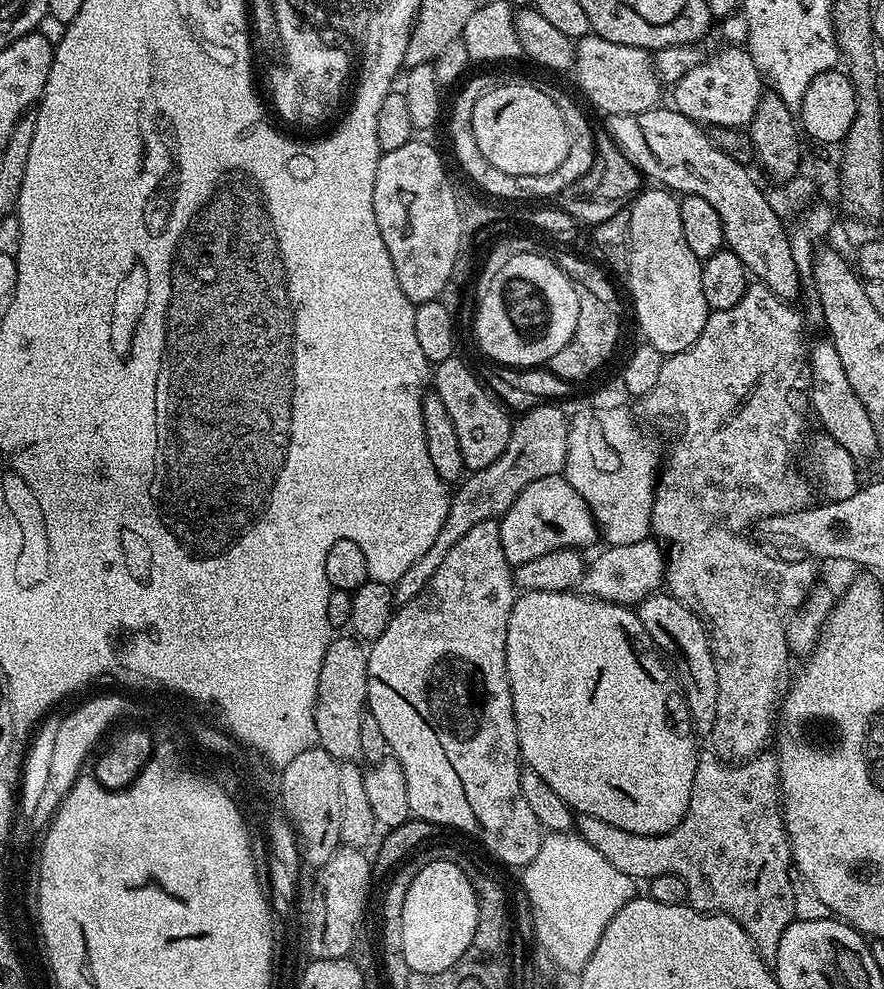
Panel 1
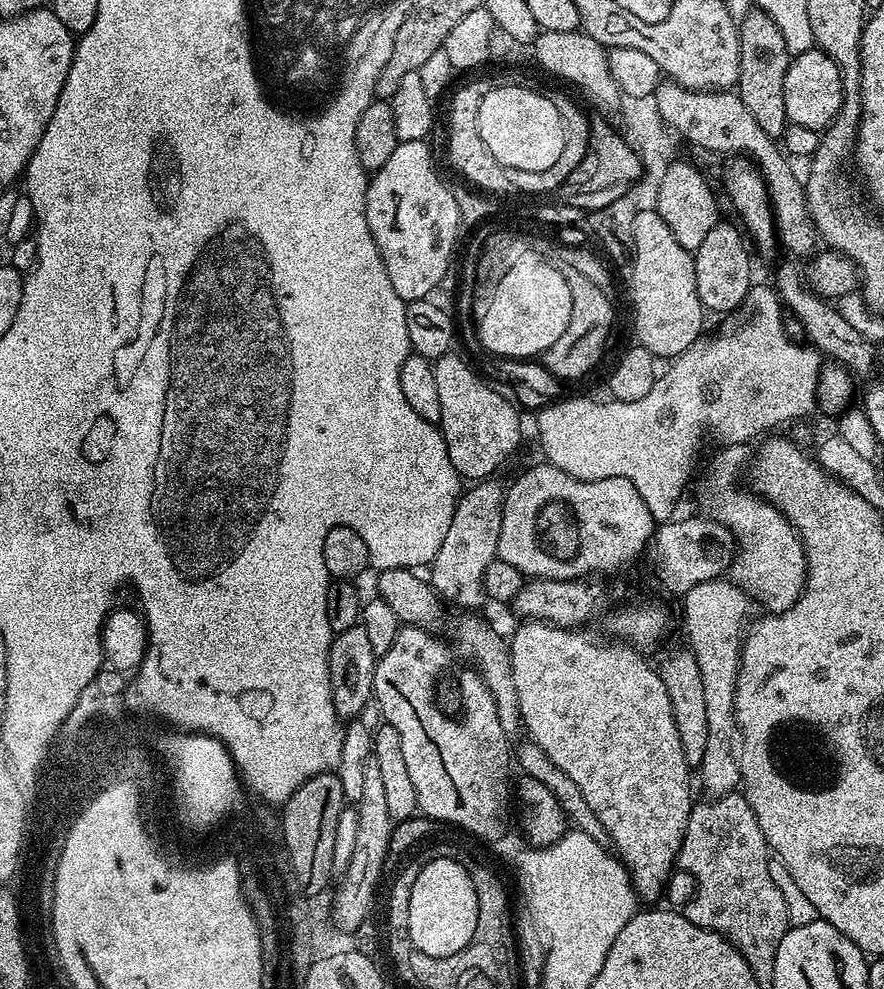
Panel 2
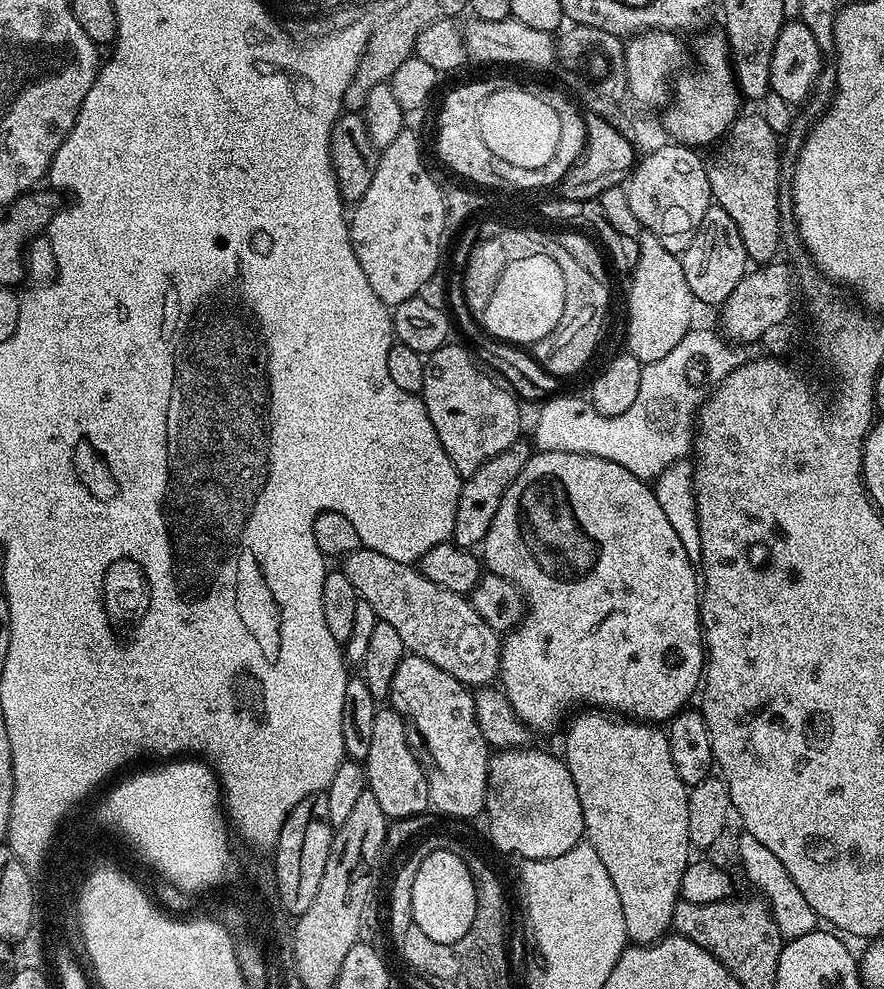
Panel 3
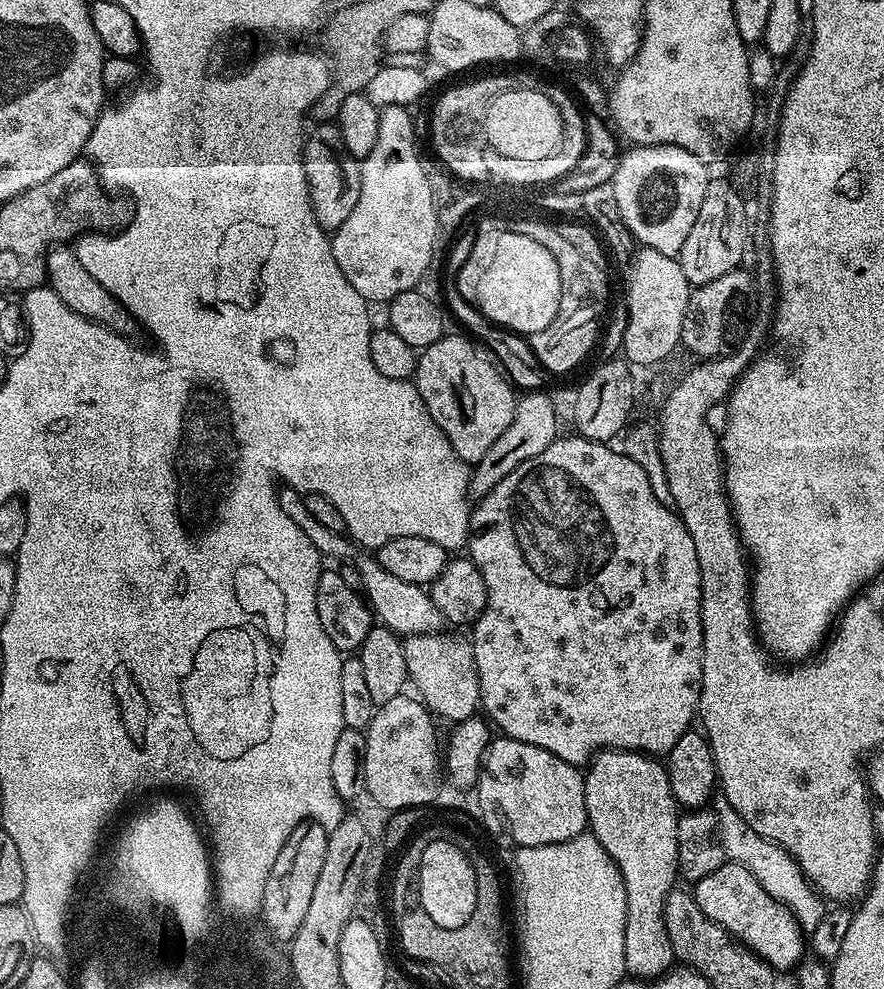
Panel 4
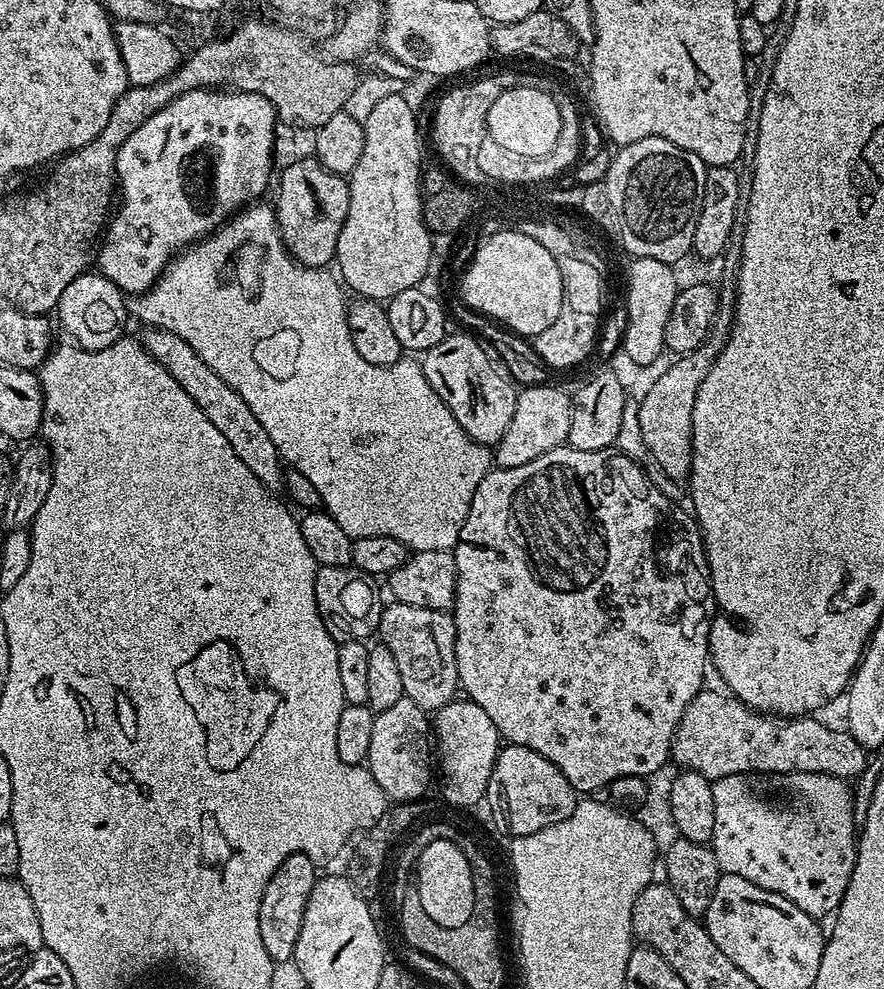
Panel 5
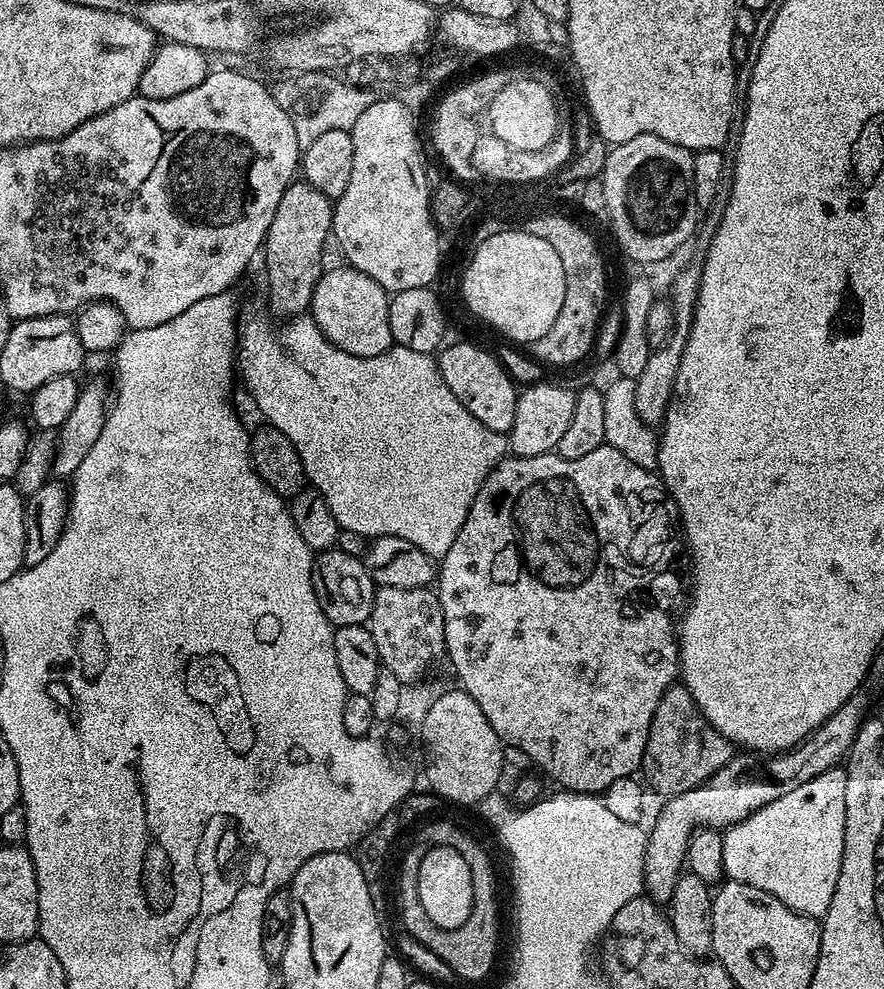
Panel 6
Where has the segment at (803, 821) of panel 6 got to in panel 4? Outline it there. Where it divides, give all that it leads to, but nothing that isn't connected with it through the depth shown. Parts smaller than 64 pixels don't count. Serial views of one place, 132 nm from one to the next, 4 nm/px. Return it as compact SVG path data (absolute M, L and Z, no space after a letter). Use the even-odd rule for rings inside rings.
M717 799L714 811L720 823L720 844L724 847L725 857L731 863L746 866L746 870L750 870L750 874L754 874L754 878L758 878L762 890L766 890L766 894L770 894L770 898L786 905L794 914L796 921L799 922L802 931L812 934L812 931L824 920L826 904L820 893L804 877L798 862L794 862L794 858L785 848L780 848L774 842L762 839L754 830L750 830L750 826L746 826L746 822L742 822L742 818L733 810L728 800Z

